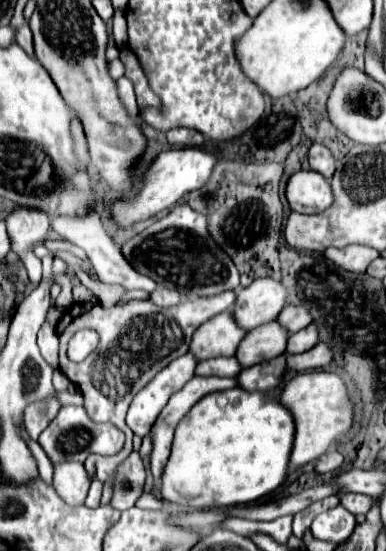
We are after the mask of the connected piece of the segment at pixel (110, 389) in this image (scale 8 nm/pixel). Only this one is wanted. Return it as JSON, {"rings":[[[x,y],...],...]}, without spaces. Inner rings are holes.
{"rings":[[[224,291],[214,297],[186,299],[176,307],[164,309],[164,307],[156,307],[150,299],[134,299],[122,305],[102,307],[98,297],[92,297],[84,303],[74,303],[62,315],[56,327],[56,333],[60,339],[60,361],[58,361],[60,371],[82,391],[84,407],[92,421],[112,423],[126,435],[126,443],[116,455],[110,455],[110,457],[90,455],[86,459],[84,465],[92,479],[106,481],[116,469],[116,463],[120,463],[120,459],[128,457],[128,451],[132,451],[132,431],[124,421],[132,397],[168,363],[188,353],[188,343],[194,331],[214,315],[222,311],[230,311],[234,299],[236,295],[232,291]],[[78,329],[94,329],[100,335],[100,343],[98,343],[98,349],[92,355],[88,355],[82,363],[72,363],[66,355],[66,345]]]}

